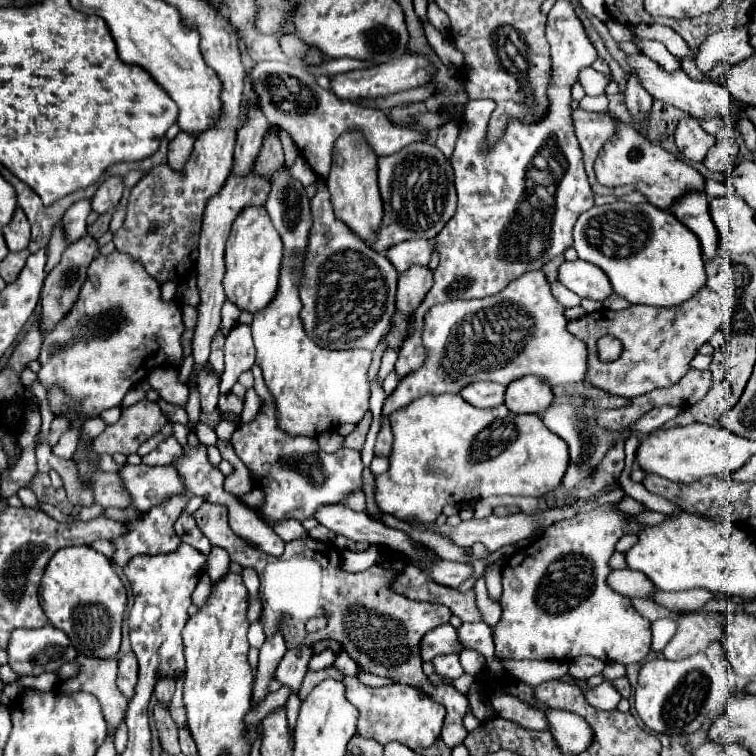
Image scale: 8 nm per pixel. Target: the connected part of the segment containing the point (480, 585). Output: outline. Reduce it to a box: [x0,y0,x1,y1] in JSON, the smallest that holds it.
[474,580,502,624]

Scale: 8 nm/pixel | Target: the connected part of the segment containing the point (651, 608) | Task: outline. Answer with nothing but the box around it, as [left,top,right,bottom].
[630,598,674,622]

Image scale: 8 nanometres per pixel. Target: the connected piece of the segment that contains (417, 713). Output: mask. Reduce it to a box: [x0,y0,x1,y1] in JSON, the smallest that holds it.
[344,676,444,752]

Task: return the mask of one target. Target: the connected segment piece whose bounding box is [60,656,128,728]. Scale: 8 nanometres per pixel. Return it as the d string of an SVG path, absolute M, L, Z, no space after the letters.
M78 656L78 662L80 662L80 674L76 678L62 682L60 690L94 694L102 706L106 722L116 728L124 718L128 706L126 698L122 698L122 692L116 688L118 662L112 658L110 662L98 662L98 658L86 658L86 656Z

